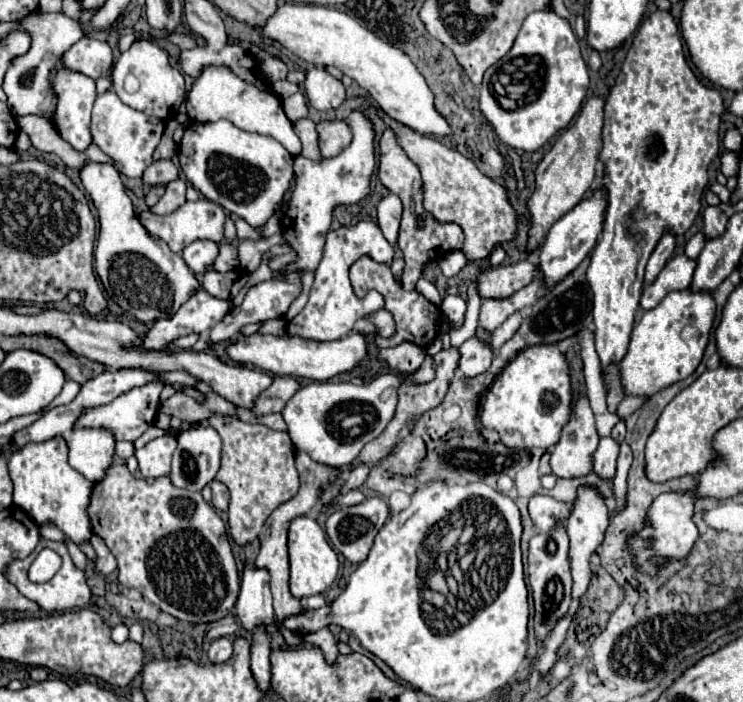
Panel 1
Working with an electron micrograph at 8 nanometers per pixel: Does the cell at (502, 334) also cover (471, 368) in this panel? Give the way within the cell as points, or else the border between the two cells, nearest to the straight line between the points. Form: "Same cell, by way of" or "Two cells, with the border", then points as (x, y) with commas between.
Two cells, with the border (476, 335), (480, 339), (489, 340), (489, 342), (491, 342), (493, 350)

